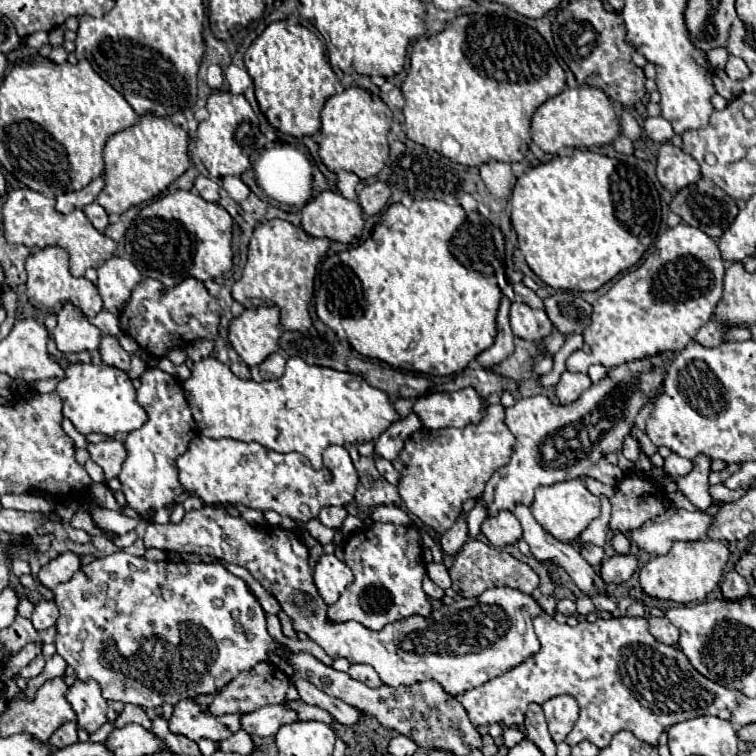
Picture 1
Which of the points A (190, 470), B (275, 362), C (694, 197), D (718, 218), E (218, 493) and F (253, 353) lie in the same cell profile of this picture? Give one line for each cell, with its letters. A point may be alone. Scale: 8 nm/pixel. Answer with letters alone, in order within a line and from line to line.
A E
B
C D
F

